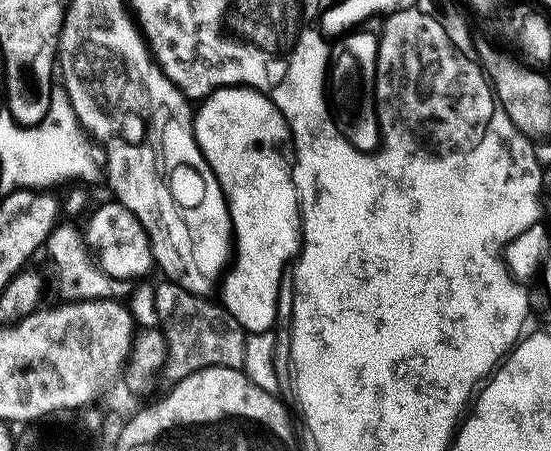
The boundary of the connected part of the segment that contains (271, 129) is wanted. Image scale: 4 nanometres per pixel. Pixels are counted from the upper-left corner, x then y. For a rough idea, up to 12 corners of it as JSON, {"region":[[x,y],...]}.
{"region":[[219,88],[193,122],[240,256],[220,303],[277,323],[301,251],[289,124],[268,95]]}

